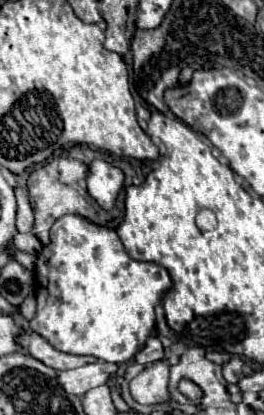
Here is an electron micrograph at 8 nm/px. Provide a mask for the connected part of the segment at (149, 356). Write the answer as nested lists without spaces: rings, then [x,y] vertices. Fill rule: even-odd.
[[[150,336],[146,346],[136,354],[138,364],[150,364],[150,362],[156,362],[162,358],[164,358],[164,346],[156,336]]]

